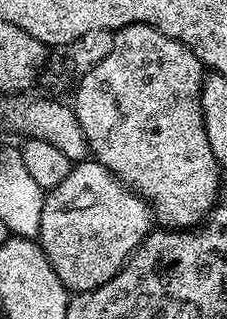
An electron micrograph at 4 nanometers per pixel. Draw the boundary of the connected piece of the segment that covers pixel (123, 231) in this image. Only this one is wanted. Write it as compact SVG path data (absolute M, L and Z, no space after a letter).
M88 159L72 164L67 178L44 196L37 240L63 286L72 294L88 293L120 273L152 229L150 205L99 161Z

